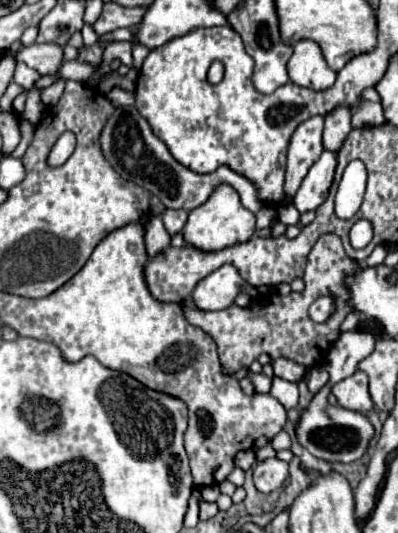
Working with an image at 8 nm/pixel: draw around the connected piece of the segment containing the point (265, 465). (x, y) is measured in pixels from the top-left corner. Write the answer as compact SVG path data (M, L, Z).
M265 459L253 471L253 483L261 493L271 493L283 487L285 479L289 477L289 465L279 459Z

